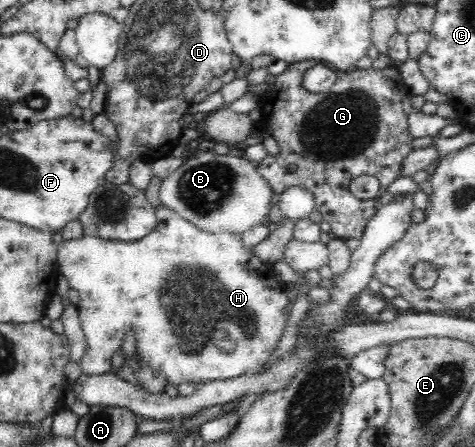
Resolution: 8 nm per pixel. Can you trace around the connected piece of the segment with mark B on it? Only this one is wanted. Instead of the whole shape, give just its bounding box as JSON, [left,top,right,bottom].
[160,149,276,236]

